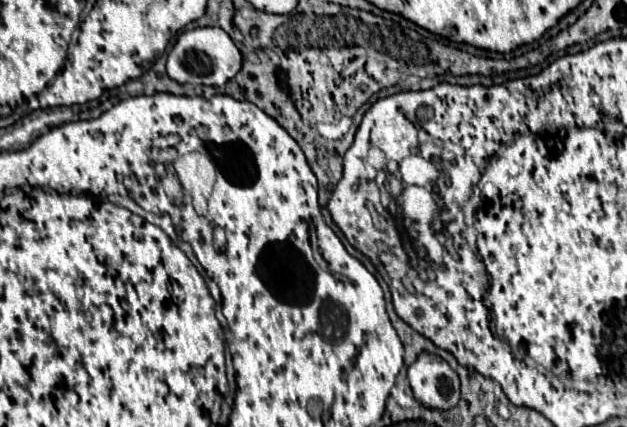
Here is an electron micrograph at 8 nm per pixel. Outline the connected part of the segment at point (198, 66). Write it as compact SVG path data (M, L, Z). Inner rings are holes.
M194 28L180 34L166 62L168 76L178 84L208 84L208 86L224 86L238 74L240 66L242 66L240 50L234 46L230 36L220 28Z

